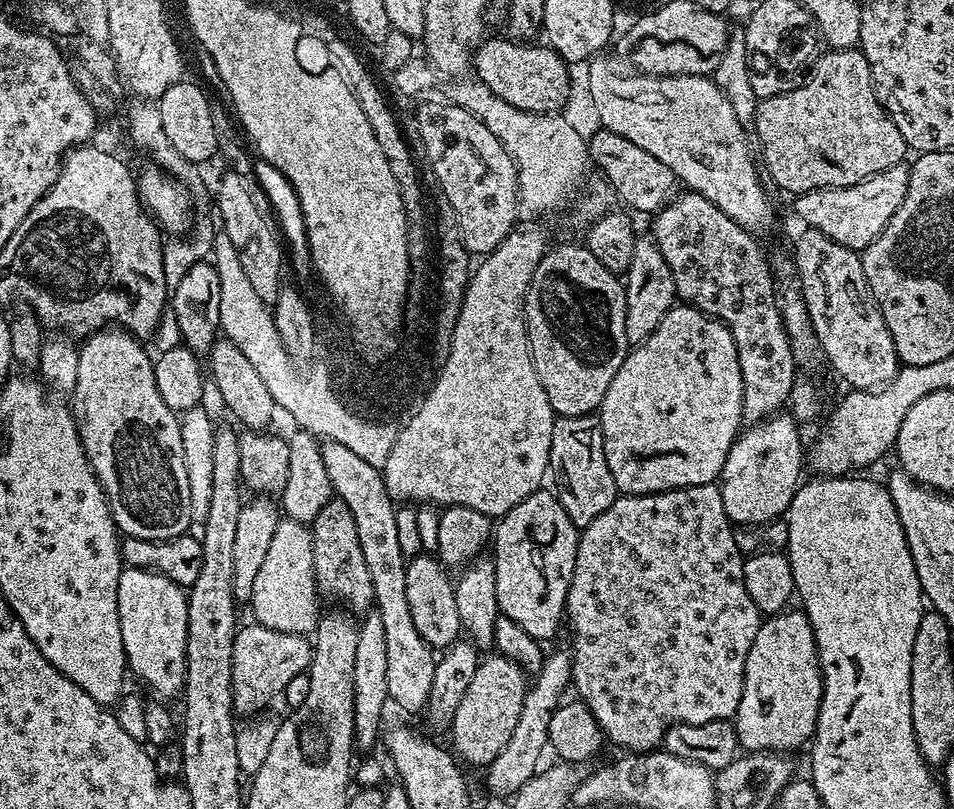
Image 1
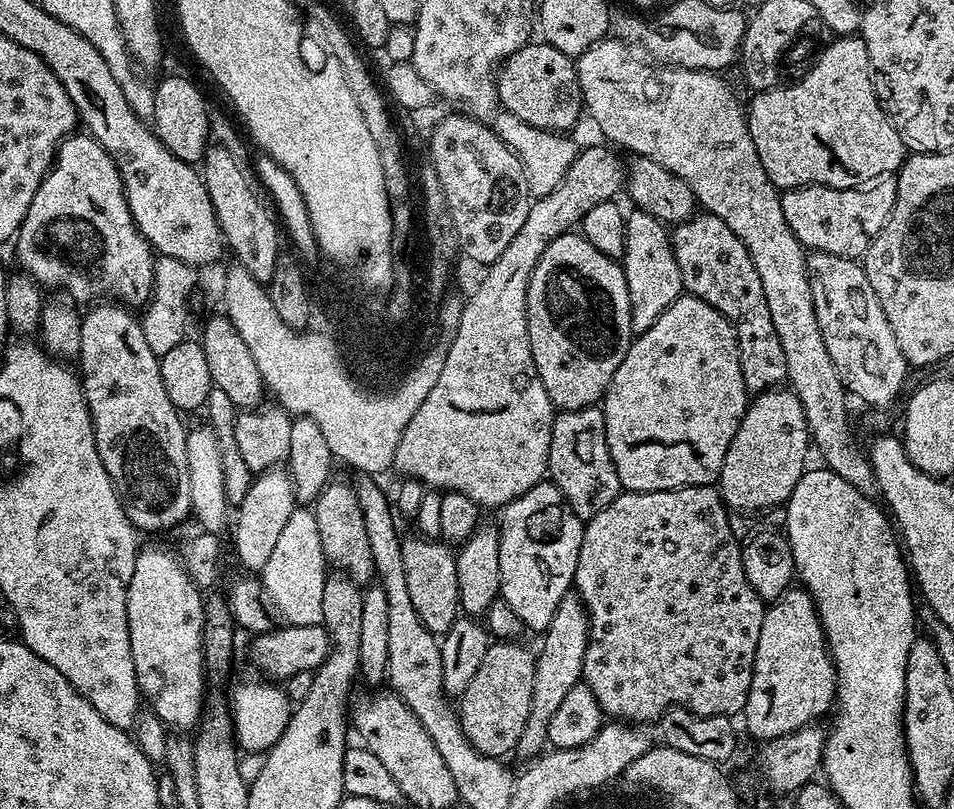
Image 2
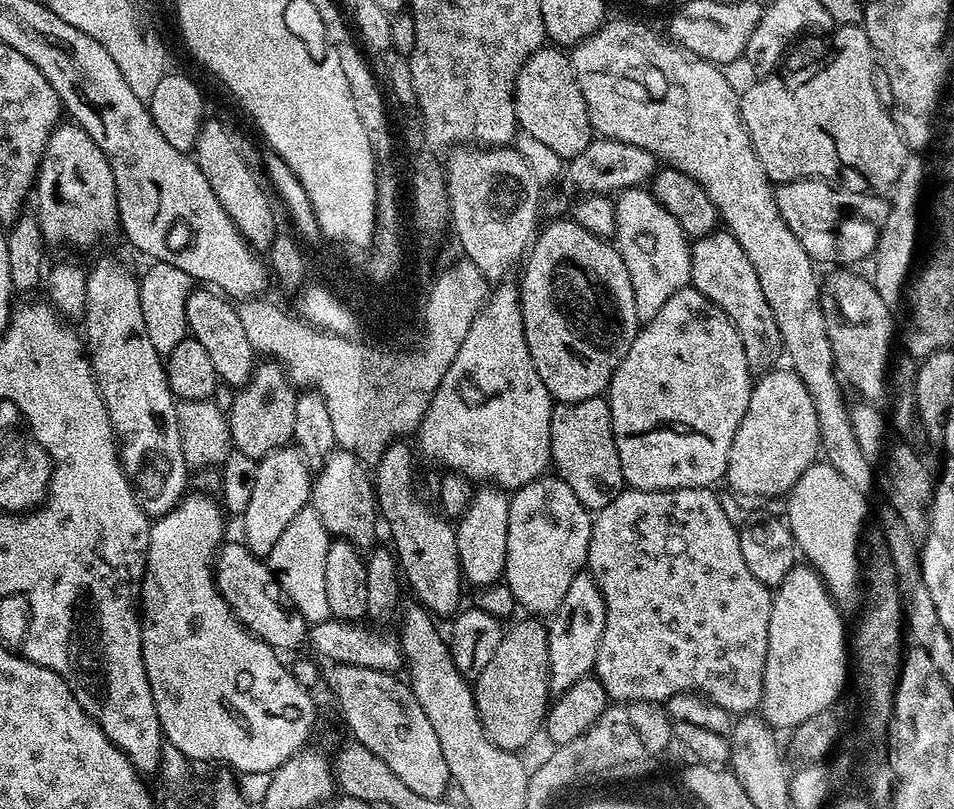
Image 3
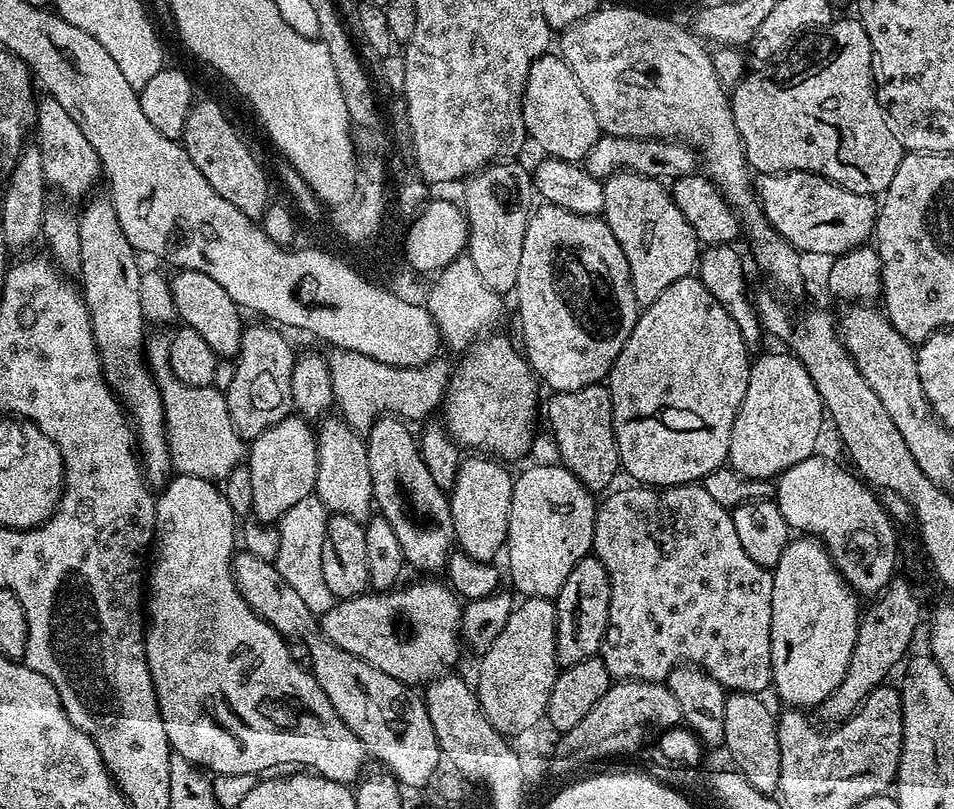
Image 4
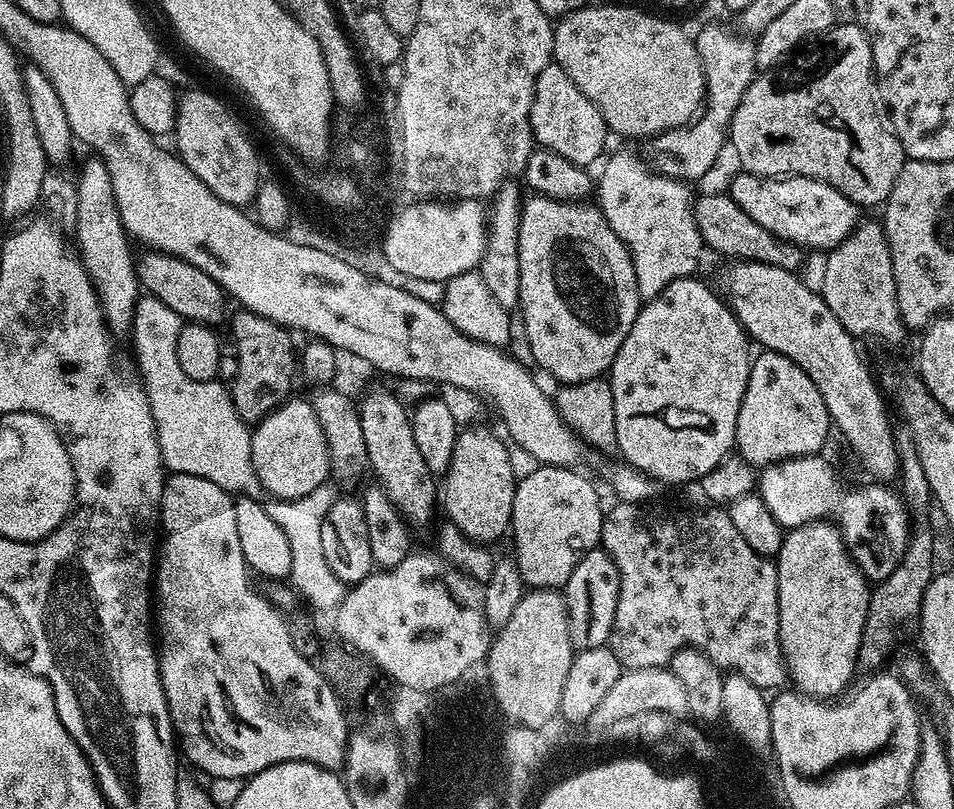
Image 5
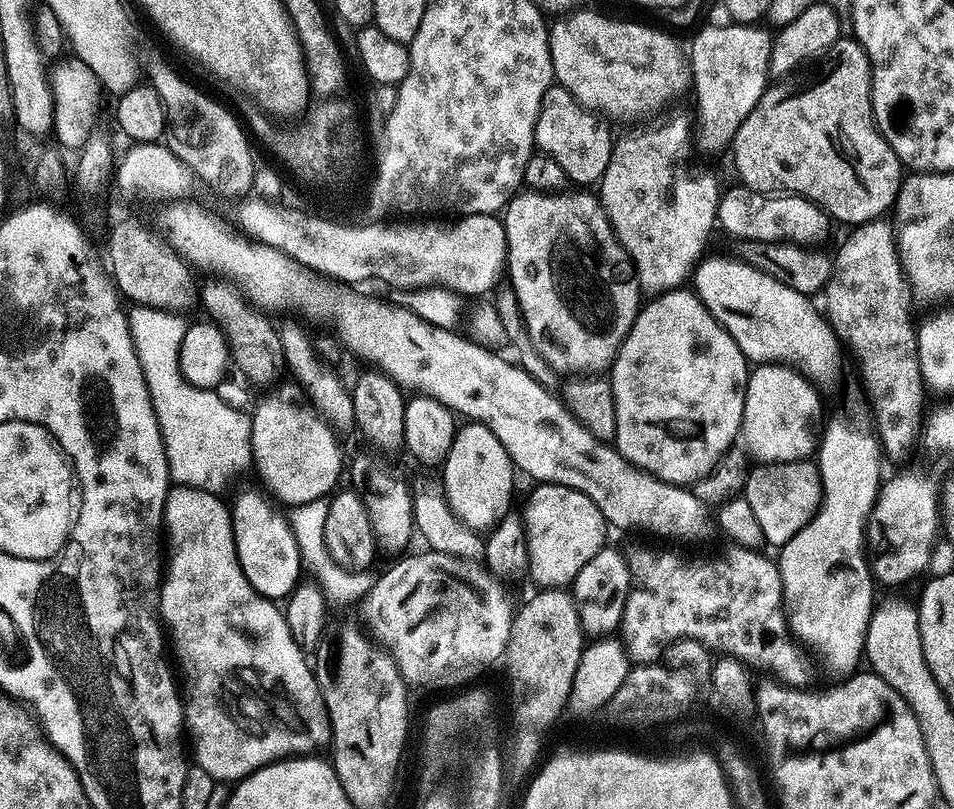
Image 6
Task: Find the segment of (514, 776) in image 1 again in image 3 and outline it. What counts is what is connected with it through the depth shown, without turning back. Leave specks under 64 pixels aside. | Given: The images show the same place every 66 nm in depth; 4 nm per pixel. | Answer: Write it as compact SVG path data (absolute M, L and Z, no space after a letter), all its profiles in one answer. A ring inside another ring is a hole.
M581 570L566 589L566 598L551 613L548 629L548 691L561 696L570 686L595 669L598 642L606 626L606 608L602 594L587 571Z

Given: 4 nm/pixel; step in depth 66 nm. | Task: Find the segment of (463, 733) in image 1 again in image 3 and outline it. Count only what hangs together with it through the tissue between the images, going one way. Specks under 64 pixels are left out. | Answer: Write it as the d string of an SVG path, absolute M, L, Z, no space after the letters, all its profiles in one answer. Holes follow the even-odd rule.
M524 618L513 628L505 631L502 642L498 642L498 650L494 650L494 658L486 662L474 680L474 695L478 718L486 730L486 734L502 750L519 753L532 740L536 731L541 731L550 707L548 691L548 629L545 621L540 618Z

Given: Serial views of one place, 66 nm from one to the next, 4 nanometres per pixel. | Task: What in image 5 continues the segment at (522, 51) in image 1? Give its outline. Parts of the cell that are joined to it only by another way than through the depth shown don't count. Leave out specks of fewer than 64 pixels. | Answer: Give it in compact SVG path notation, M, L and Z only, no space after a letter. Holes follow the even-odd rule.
M555 62L548 64L546 70L542 70L534 86L530 126L535 143L539 147L548 148L554 154L581 166L592 166L596 159L599 161L605 155L604 143L610 139L608 124L602 118L598 106L594 106L590 98L586 98L586 94L578 90L566 70Z

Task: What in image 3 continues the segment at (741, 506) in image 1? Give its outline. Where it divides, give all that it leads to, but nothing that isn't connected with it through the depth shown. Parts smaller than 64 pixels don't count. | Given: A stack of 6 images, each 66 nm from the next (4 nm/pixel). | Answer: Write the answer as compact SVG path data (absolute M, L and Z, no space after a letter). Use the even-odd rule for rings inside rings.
M777 366L753 383L750 406L746 406L730 446L726 484L744 496L783 497L821 452L818 416L810 392L791 367Z

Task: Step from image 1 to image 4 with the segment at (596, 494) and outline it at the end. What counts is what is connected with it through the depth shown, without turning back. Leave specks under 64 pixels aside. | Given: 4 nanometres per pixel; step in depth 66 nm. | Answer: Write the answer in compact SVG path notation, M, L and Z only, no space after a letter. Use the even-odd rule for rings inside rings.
M603 383L591 384L582 390L570 392L552 392L548 400L548 420L552 423L552 436L556 439L556 448L560 451L559 463L569 468L578 478L578 482L589 492L599 494L603 488L613 487L612 479L621 471L618 442L612 425L612 395Z

